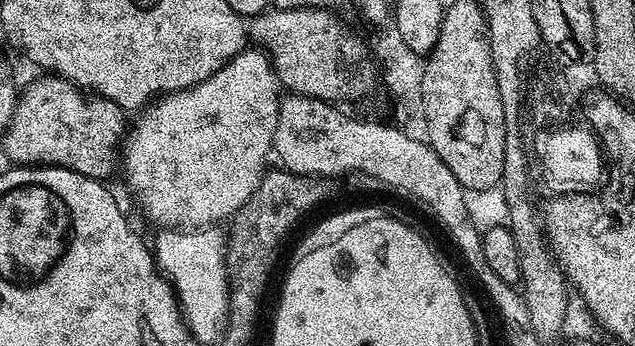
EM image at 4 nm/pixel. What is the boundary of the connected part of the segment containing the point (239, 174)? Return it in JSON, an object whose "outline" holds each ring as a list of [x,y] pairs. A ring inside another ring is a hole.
{"outline":[[[243,49],[235,59],[230,59],[212,77],[200,81],[200,85],[189,87],[183,91],[177,91],[171,95],[163,95],[151,102],[133,120],[128,134],[124,140],[124,154],[121,156],[120,163],[126,167],[126,183],[134,190],[134,195],[138,198],[138,203],[142,206],[142,211],[155,223],[158,229],[201,229],[221,224],[221,219],[229,220],[238,214],[238,210],[250,200],[252,193],[262,183],[262,176],[267,174],[266,158],[271,158],[274,145],[274,134],[276,133],[276,121],[278,120],[278,105],[280,102],[280,84],[274,67],[270,63],[267,52],[261,49]]]}

